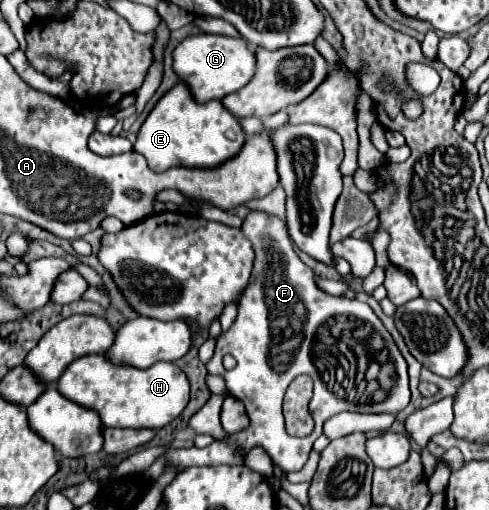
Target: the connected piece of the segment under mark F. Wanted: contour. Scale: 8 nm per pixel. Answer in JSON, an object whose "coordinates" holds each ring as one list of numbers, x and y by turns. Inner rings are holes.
{"coordinates":[[248,211,242,233,256,253,252,277,244,297,238,301,238,317,228,331,220,333,214,357,208,361,206,369,208,373,226,379,230,395,244,403,250,425,204,449,190,447,168,451,148,469,148,481,156,481,168,463,176,465,178,471,192,465,244,465,246,455,254,447,262,447,272,459,272,465,280,467,282,473,300,471,308,461,312,443,322,435,324,421,336,413,396,415,410,403,406,361,392,335,366,303,332,297,316,287,312,269,306,267,294,251,286,221,264,211],[322,343,326,347,322,347],[318,347,322,347,322,351,334,347,338,353,334,353,336,357,318,357],[226,355,236,359,236,367,224,367,222,359],[302,373,314,379,309,411,316,425,308,437,290,437,284,431,282,397,292,379]]}

